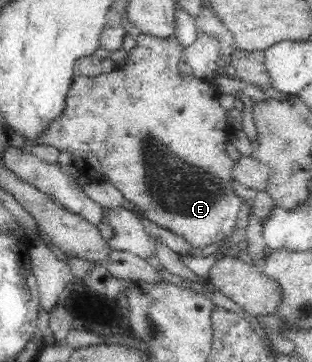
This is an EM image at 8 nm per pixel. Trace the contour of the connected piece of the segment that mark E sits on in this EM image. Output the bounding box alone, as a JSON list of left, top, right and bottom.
[22,33,243,251]

